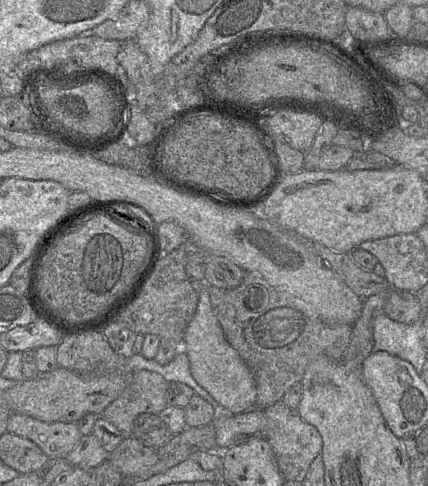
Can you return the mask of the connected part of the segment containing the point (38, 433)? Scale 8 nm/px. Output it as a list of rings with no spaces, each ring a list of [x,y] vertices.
[[[20,413],[10,414],[6,432],[31,440],[48,458],[66,458],[82,437],[76,423],[45,422]]]

